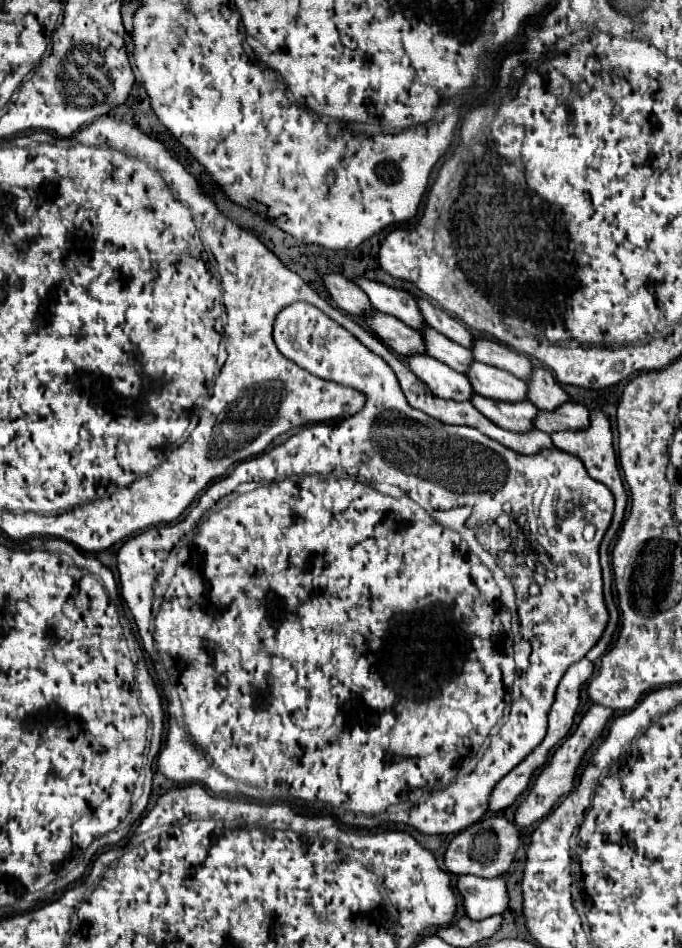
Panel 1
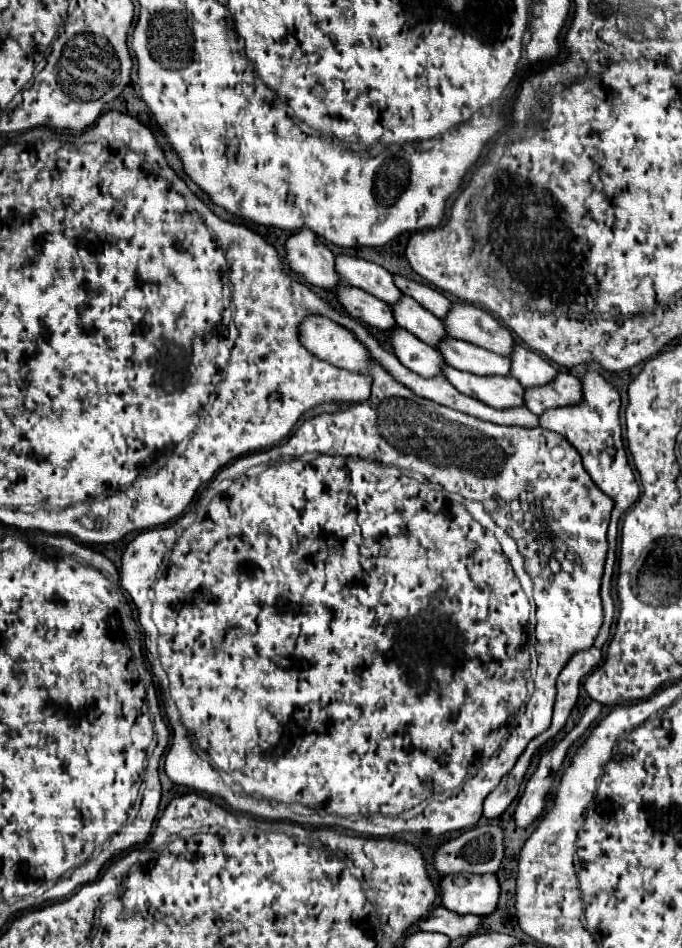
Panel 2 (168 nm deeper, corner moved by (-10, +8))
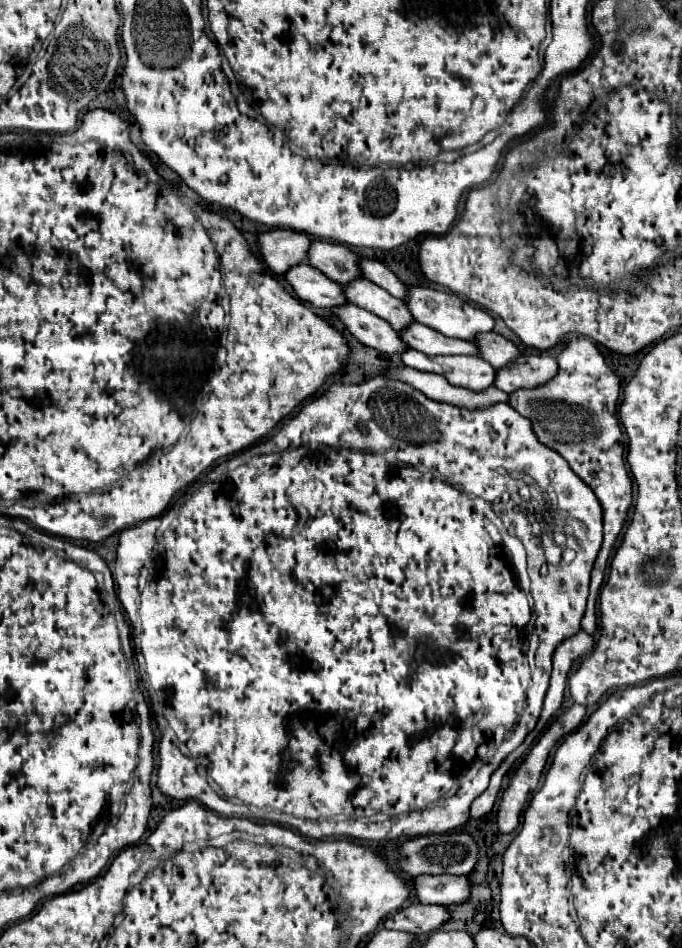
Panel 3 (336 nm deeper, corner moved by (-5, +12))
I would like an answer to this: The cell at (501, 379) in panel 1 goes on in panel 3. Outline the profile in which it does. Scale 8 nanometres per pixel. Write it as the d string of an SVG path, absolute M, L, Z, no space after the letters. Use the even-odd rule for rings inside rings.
M412 322L410 326L406 326L400 332L400 338L408 348L416 348L418 352L426 352L428 356L440 356L440 354L480 356L478 348L468 340L454 340L454 338L442 336L440 332L426 328L418 322Z

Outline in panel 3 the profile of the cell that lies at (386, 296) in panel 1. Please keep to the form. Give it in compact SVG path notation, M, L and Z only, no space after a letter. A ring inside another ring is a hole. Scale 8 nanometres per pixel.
M312 240L306 252L306 262L338 284L348 284L358 276L358 256L342 244Z

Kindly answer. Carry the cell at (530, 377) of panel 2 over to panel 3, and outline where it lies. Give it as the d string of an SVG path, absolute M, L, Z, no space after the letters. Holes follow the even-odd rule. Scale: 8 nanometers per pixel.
M486 332L486 334L478 334L474 344L478 346L480 356L488 362L494 364L494 368L502 368L506 364L510 364L514 358L522 356L522 352L504 336L494 334L494 332Z

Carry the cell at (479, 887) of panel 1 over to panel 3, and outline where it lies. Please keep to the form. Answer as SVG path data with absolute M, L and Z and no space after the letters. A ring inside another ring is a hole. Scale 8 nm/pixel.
M416 876L414 892L420 904L460 904L466 900L470 882L464 876Z

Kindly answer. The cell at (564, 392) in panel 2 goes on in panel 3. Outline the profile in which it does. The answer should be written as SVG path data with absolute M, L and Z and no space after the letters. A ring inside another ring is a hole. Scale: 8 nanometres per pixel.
M524 354L506 368L496 370L494 386L502 392L514 392L518 388L536 388L554 376L556 362L548 354Z

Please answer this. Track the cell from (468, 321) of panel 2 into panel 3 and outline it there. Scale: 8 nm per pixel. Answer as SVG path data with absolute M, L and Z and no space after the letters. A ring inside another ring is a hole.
M408 286L408 294L406 294L404 302L406 302L406 308L410 310L410 314L416 322L430 326L430 328L434 328L434 330L438 330L438 332L442 332L444 336L450 336L450 338L462 338L462 340L472 342L476 334L490 332L494 328L494 320L486 310L460 300L456 294L446 292L446 290Z

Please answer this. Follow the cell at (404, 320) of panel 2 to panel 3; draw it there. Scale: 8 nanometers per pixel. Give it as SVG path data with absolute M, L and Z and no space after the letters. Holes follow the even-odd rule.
M356 278L350 284L346 284L344 296L346 296L348 304L356 304L356 306L380 316L396 332L406 328L406 324L414 322L410 312L406 312L406 304L402 304L400 298L390 296L384 288L376 288L376 284L370 284L366 278Z

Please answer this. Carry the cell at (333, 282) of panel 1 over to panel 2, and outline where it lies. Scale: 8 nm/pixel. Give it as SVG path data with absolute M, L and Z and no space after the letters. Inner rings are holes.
M301 230L287 240L289 266L301 274L309 284L325 290L335 290L341 284L341 276L335 272L333 252L317 240L311 230Z

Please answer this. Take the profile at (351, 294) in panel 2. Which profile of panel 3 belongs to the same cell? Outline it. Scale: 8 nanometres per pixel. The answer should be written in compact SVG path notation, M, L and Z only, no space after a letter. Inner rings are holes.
M296 264L284 274L286 282L294 288L296 296L304 302L310 302L316 308L332 308L338 304L346 304L342 296L342 286L322 276L310 264Z

